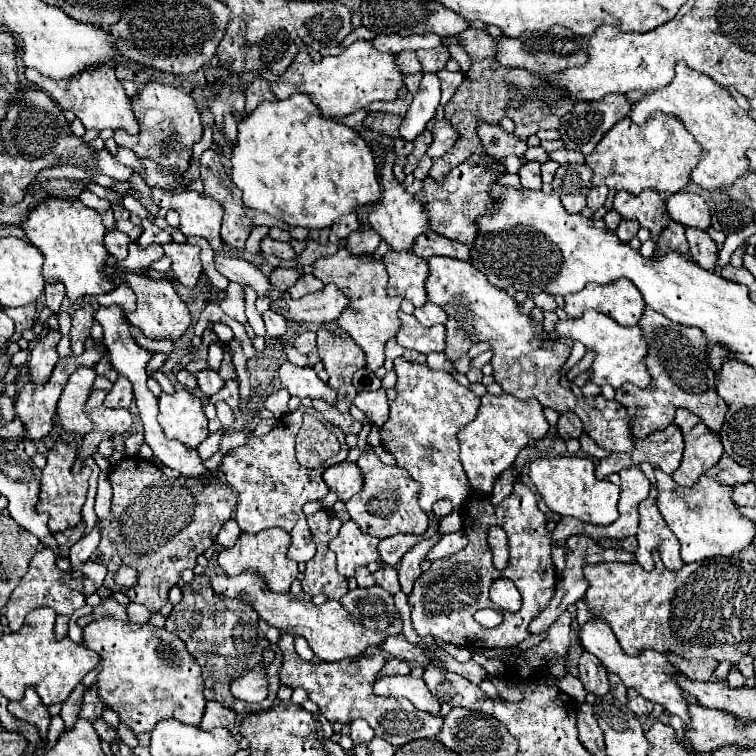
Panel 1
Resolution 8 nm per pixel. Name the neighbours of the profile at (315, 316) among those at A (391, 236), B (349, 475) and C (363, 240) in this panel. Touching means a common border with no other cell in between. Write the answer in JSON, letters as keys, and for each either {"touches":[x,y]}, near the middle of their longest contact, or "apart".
{"A":"apart","B":"apart","C":"apart"}

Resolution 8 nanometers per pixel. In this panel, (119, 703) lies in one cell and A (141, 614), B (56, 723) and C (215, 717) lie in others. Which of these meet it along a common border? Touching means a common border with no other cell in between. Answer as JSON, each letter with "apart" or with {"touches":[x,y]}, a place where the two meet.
{"A":{"touches":[137,623]},"B":"apart","C":{"touches":[203,713]}}

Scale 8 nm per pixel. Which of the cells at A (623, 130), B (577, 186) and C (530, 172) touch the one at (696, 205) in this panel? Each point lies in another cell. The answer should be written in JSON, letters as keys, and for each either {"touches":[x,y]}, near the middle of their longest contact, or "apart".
{"A":{"touches":[672,193]},"B":"apart","C":"apart"}

